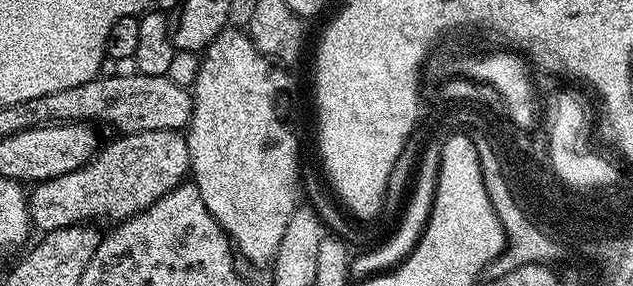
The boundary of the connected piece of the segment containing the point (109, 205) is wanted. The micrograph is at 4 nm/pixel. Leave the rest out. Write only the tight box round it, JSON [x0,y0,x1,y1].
[30,131,190,233]

